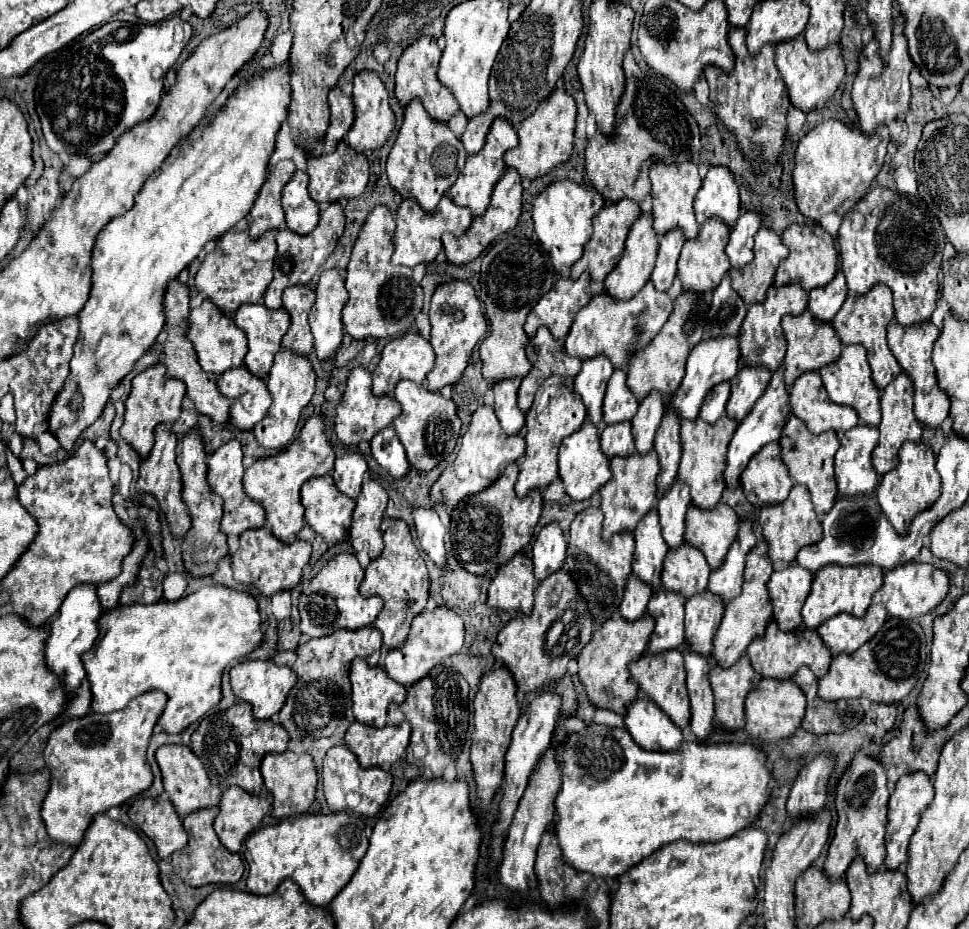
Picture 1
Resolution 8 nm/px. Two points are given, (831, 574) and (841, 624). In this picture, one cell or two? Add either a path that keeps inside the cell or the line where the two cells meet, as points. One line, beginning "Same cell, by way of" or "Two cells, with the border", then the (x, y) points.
Two cells, with the border (817, 629), (825, 620), (837, 614), (847, 613), (863, 617), (867, 613), (867, 608), (872, 603)

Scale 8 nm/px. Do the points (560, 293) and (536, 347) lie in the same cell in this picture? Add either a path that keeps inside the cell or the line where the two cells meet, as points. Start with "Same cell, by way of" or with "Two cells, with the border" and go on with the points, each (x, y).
Two cells, with the border (528, 339), (533, 338), (533, 336), (535, 336), (539, 328), (545, 327), (549, 329), (549, 332), (551, 332), (551, 334), (557, 340), (563, 342)

